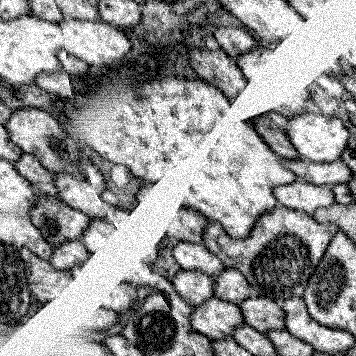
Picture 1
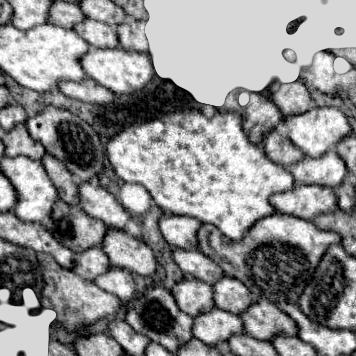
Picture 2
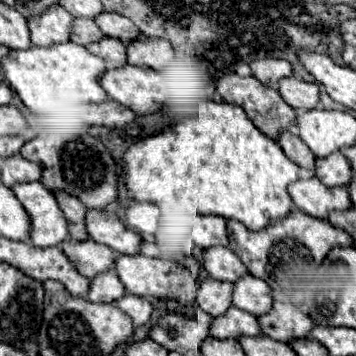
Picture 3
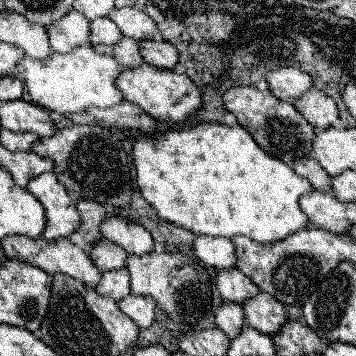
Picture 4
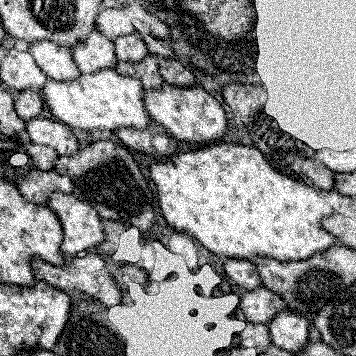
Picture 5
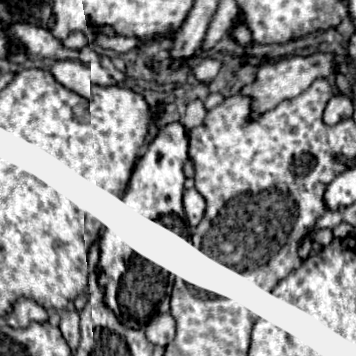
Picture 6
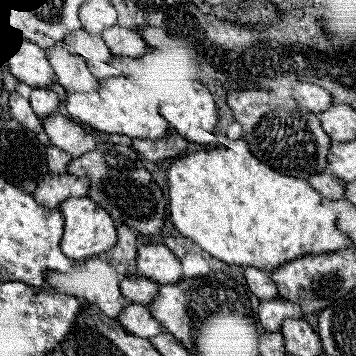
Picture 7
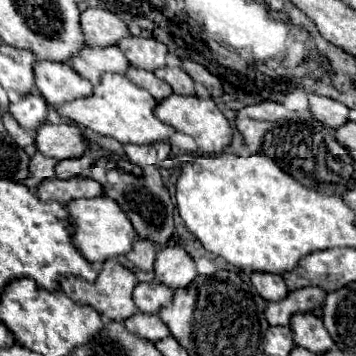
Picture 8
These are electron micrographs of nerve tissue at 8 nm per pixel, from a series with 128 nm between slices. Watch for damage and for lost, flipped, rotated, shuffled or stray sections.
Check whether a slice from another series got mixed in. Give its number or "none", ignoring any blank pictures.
6

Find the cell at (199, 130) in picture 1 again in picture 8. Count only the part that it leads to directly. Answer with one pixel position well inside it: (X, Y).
(237, 206)

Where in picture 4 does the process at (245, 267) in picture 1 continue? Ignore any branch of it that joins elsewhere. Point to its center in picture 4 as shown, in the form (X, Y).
(290, 270)

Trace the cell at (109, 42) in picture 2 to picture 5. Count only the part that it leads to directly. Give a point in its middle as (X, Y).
(147, 72)

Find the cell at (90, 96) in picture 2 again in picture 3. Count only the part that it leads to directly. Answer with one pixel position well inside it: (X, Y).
(112, 114)

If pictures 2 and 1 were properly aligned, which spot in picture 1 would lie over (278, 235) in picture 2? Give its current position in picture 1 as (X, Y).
(293, 235)

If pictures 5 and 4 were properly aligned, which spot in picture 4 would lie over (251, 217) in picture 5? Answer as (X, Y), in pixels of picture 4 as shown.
(241, 207)

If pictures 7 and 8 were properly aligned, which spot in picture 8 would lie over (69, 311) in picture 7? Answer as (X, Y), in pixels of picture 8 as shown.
(72, 306)

